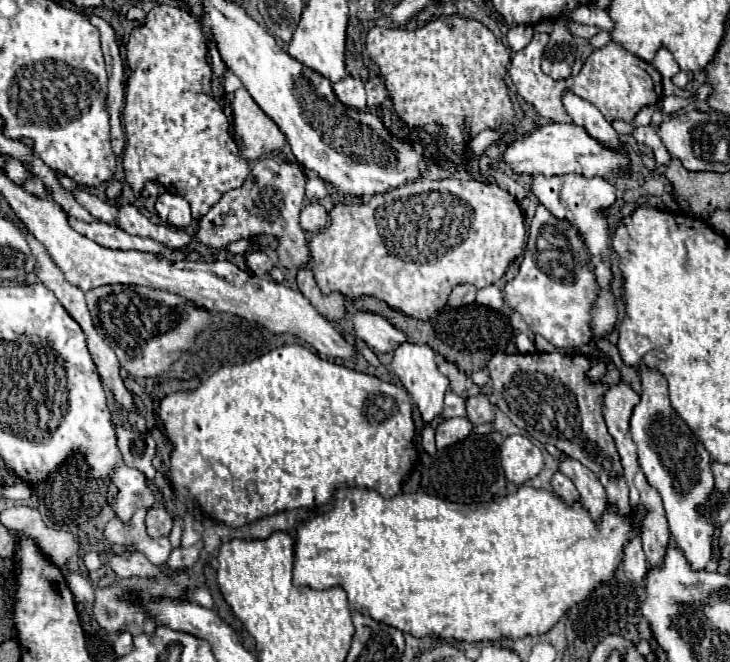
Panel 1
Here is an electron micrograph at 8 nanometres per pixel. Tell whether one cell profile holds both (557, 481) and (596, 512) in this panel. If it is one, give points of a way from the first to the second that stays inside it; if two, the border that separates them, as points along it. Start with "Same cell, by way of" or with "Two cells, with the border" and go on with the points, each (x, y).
Two cells, with the border (559, 470), (564, 475), (566, 475), (566, 477), (569, 477), (572, 480), (572, 483), (574, 483), (575, 488), (578, 490), (579, 493), (579, 500)

